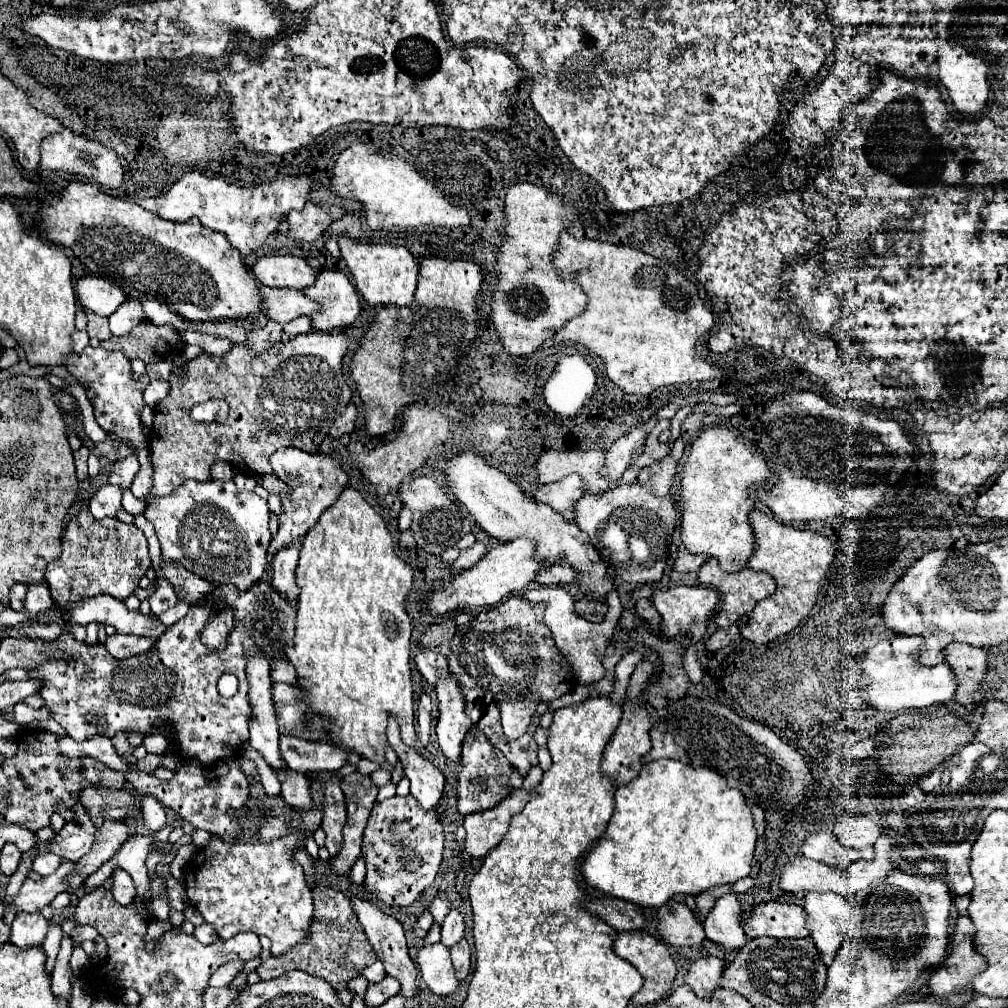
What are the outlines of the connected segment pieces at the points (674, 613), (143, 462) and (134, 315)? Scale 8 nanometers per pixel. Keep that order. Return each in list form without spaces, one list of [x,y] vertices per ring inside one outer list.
[[[674,587],[668,591],[656,591],[652,595],[652,603],[658,609],[658,613],[662,615],[662,625],[666,629],[662,629],[664,637],[674,639],[676,633],[694,633],[694,629],[698,627],[698,631],[706,631],[706,621],[710,617],[710,613],[714,611],[714,607],[718,605],[718,593],[714,589],[708,587]]]
[[[86,347],[82,353],[70,353],[68,361],[66,361],[66,369],[70,371],[72,377],[76,377],[78,381],[82,381],[84,387],[94,389],[96,393],[96,401],[94,401],[94,415],[98,425],[104,431],[112,431],[118,433],[122,437],[122,441],[136,449],[136,457],[140,463],[140,469],[130,485],[132,493],[140,499],[146,499],[146,495],[152,491],[153,481],[153,464],[148,442],[144,433],[142,433],[142,423],[140,423],[140,411],[144,407],[144,399],[142,393],[148,385],[148,377],[140,377],[138,381],[132,379],[130,373],[130,361],[118,353],[118,351],[106,351],[102,347]]]
[[[126,299],[108,319],[110,321],[110,333],[112,335],[124,335],[128,329],[132,329],[136,323],[144,319],[144,311],[140,301],[136,299]]]

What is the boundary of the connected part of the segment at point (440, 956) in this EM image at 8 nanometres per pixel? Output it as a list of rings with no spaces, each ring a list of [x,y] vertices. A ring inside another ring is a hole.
[[[442,943],[420,947],[416,963],[420,967],[424,983],[434,995],[446,997],[456,991],[458,979],[454,977],[450,951]]]

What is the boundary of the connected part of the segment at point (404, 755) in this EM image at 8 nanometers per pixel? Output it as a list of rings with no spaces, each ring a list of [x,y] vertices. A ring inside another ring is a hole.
[[[388,723],[388,741],[404,767],[404,777],[410,781],[410,795],[422,809],[434,809],[444,789],[442,771],[428,759],[418,755],[414,749],[404,745],[404,741],[400,739],[398,723]]]

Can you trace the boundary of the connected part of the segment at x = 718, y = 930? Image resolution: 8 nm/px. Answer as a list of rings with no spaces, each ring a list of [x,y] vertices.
[[[722,895],[704,921],[704,933],[708,941],[718,943],[726,951],[740,949],[746,943],[746,935],[740,925],[740,903],[736,895]]]

